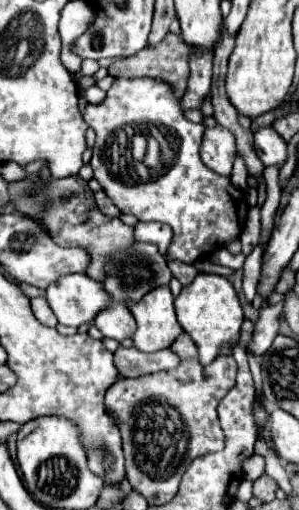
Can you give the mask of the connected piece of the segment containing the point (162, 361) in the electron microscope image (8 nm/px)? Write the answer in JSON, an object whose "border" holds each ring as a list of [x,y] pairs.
{"border":[[[121,347],[115,351],[115,367],[123,377],[141,377],[165,369],[177,369],[179,355],[163,349],[157,353],[143,353],[135,347]]]}

